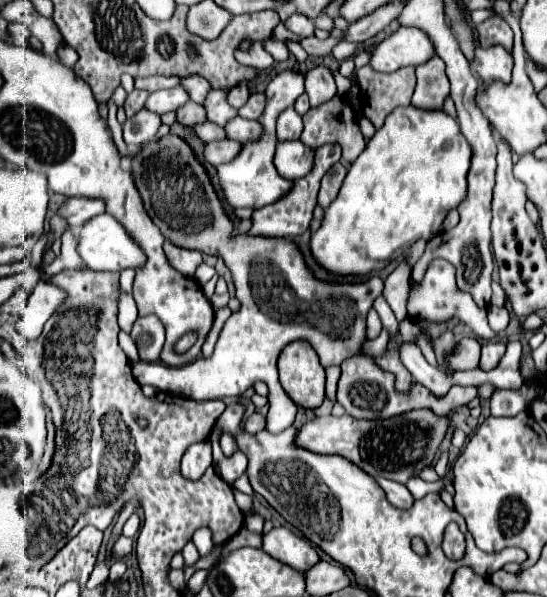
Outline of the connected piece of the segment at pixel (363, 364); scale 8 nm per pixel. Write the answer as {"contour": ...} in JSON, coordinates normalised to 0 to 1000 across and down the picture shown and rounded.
{"contour":[[[673,595],[640,598],[625,608],[625,628],[618,638],[618,675],[629,678],[633,692],[651,702],[706,702],[706,698],[742,692],[746,685],[757,685],[757,682],[775,682],[775,678],[790,682],[804,695],[812,695],[819,688],[812,682],[819,675],[793,672],[797,662],[790,662],[790,655],[775,652],[775,645],[753,642],[753,648],[746,655],[724,655],[720,635],[724,635],[724,628],[695,618],[695,611],[687,611],[687,605],[680,598],[673,598]]]}

